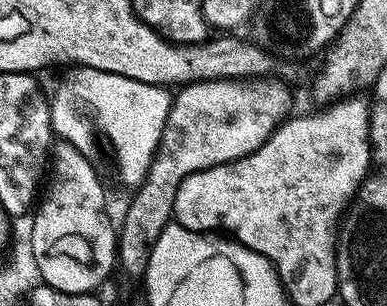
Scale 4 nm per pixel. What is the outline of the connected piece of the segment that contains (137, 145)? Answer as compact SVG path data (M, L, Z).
M69 66L61 73L63 75L56 91L49 98L53 134L59 140L69 141L80 152L89 152L92 127L76 108L74 97L78 97L94 109L99 127L114 147L123 181L131 187L140 185L156 153L157 143L160 142L161 131L169 115L171 92L165 86L127 79L113 72L99 72L97 68Z

